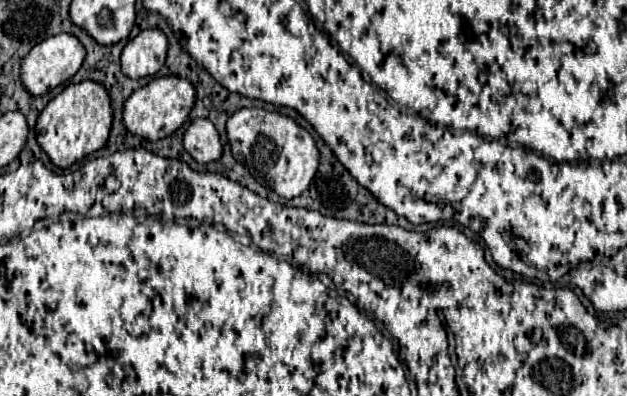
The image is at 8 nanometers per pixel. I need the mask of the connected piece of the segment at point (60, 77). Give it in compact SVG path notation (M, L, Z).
M70 34L50 36L42 44L36 44L28 52L28 56L22 60L22 64L20 64L20 80L22 80L24 88L28 90L28 94L44 96L50 90L54 90L56 86L60 86L62 82L70 80L78 72L78 68L82 66L84 56L86 56L86 52L84 52L82 44L78 42L78 38L74 38Z

